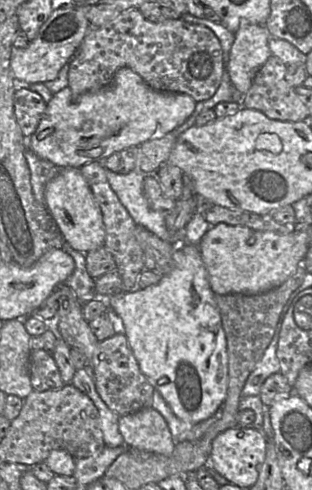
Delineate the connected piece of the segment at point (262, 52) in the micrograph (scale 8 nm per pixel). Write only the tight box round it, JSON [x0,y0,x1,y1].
[226,25,272,95]

